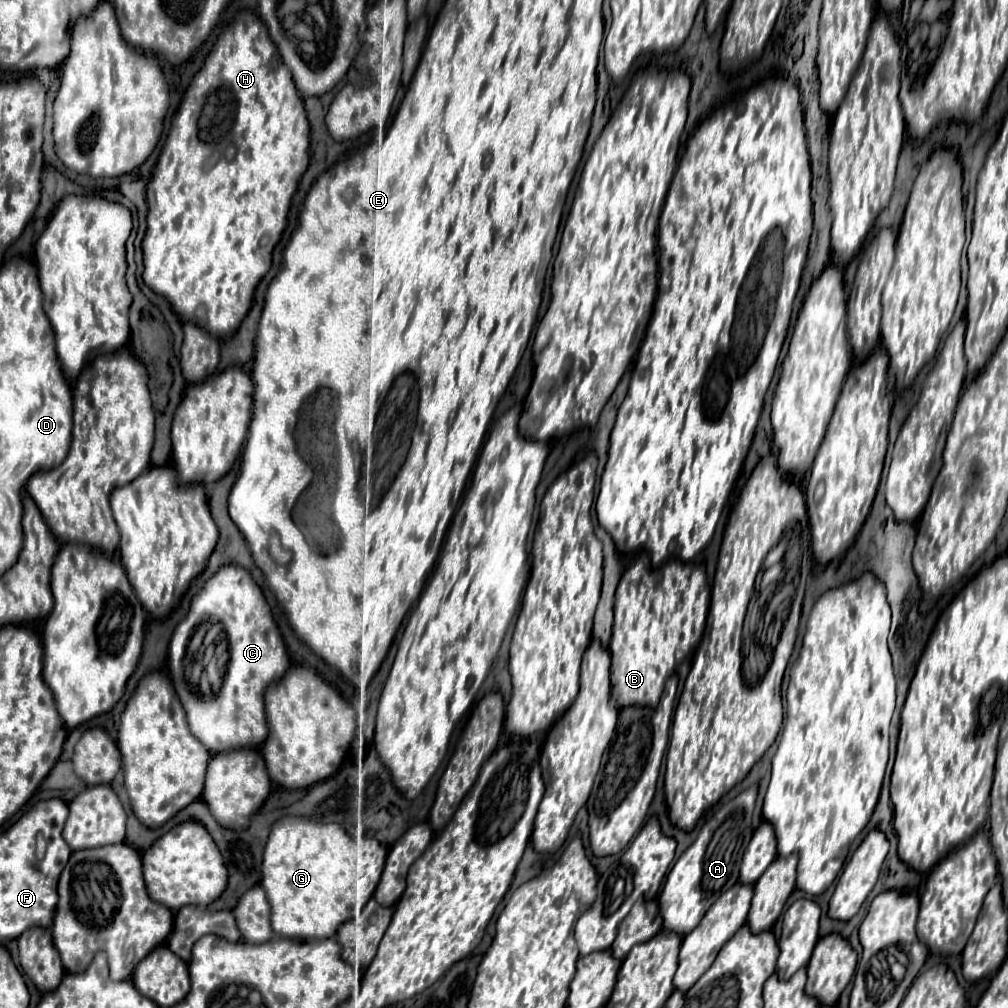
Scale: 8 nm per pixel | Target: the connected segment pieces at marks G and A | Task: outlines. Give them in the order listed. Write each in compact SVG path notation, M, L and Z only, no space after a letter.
M302 817L276 821L264 847L260 883L270 899L272 927L278 931L276 937L296 941L334 937L338 927L354 919L362 909L354 897L358 875L362 875L364 881L380 881L386 855L388 849L372 839L372 833L366 833L358 847L338 823L324 825Z
M748 787L736 799L716 809L702 825L698 839L676 861L658 897L660 917L664 921L666 931L678 933L680 937L688 935L694 927L698 927L700 919L716 903L716 899L738 881L742 855L754 833L752 829L754 801L756 801L756 787Z

